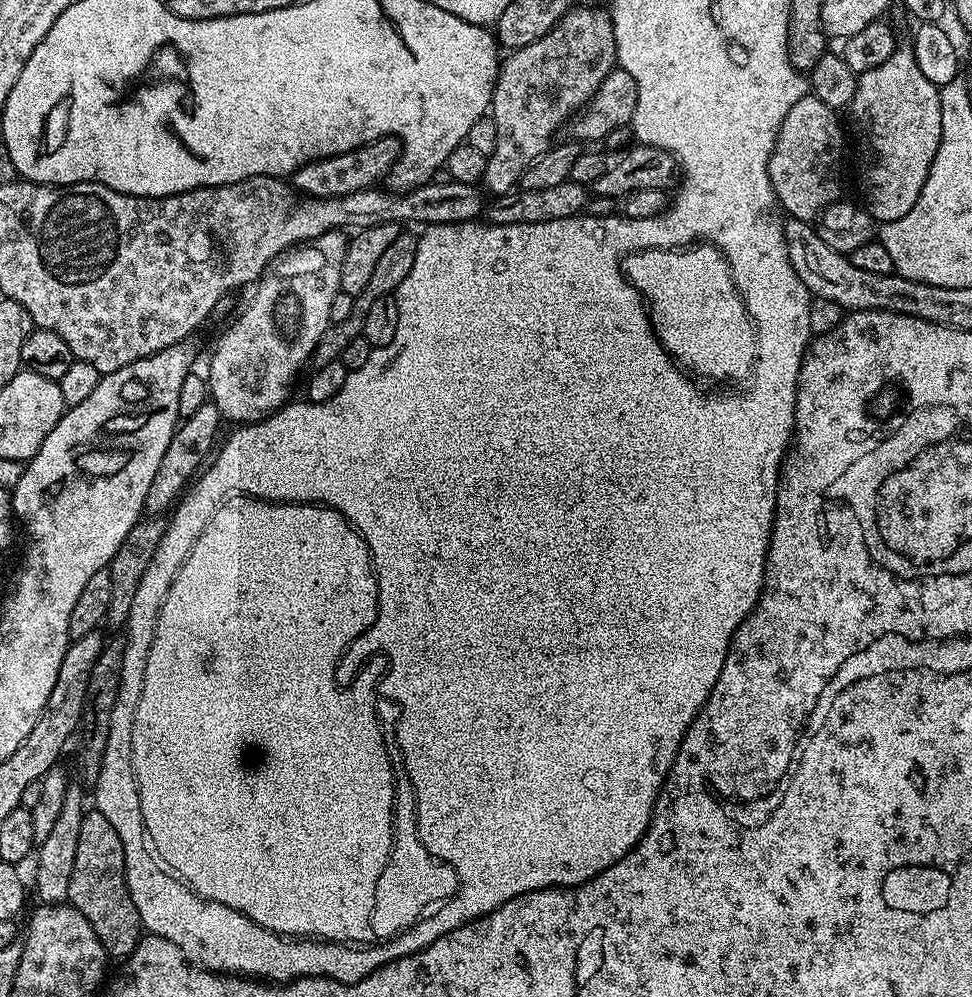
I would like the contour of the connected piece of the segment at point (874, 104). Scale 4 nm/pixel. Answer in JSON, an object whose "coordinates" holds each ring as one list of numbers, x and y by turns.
{"coordinates":[[900,46,882,66,857,75,851,112,872,151,864,172,866,207,873,221,894,222,914,210,926,174,930,174,934,154,938,154,942,142,940,88,922,74,911,47]]}

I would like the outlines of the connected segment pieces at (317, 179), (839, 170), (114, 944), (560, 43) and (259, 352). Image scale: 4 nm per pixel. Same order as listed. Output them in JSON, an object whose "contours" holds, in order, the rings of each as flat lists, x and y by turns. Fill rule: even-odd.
{"contours":[[[383,136,346,154,338,154,325,160,311,160,292,173,290,180,301,193,310,196,345,196,351,192,362,192,379,185,387,177,390,169,396,165,401,151,399,136]],[[807,95,798,98,794,106,790,106,790,114,782,122,778,130,778,138,774,142,774,150,770,154,768,173,772,183,772,193,776,196,776,204,788,211,793,220,815,221,836,200,841,199,840,175,844,172,844,128,840,125,837,109,826,106,817,96]],[[95,810,85,811,82,818,67,903,77,908,90,922,90,926,94,926,94,934,98,934,109,957,127,958,138,946,142,938,142,925,134,898,130,898,130,890,126,886,122,838,118,838,118,830,110,826,109,820]],[[573,6,550,34,530,42,530,46,509,51,492,86,490,115,498,130,498,146,486,162,483,187,492,191,493,197,513,191,524,171,552,147,556,131,587,104,615,67,616,39,607,7]],[[333,230,307,241,306,246,296,246,285,251,265,271,255,285,256,293,244,308,244,313,225,332,212,352,206,379,211,403,218,406,225,421,255,422,274,412,279,412,289,403,292,383,296,375,311,361,312,352,318,346,322,334,330,323,330,301,340,291,342,258,346,258,349,237,343,231]]]}

